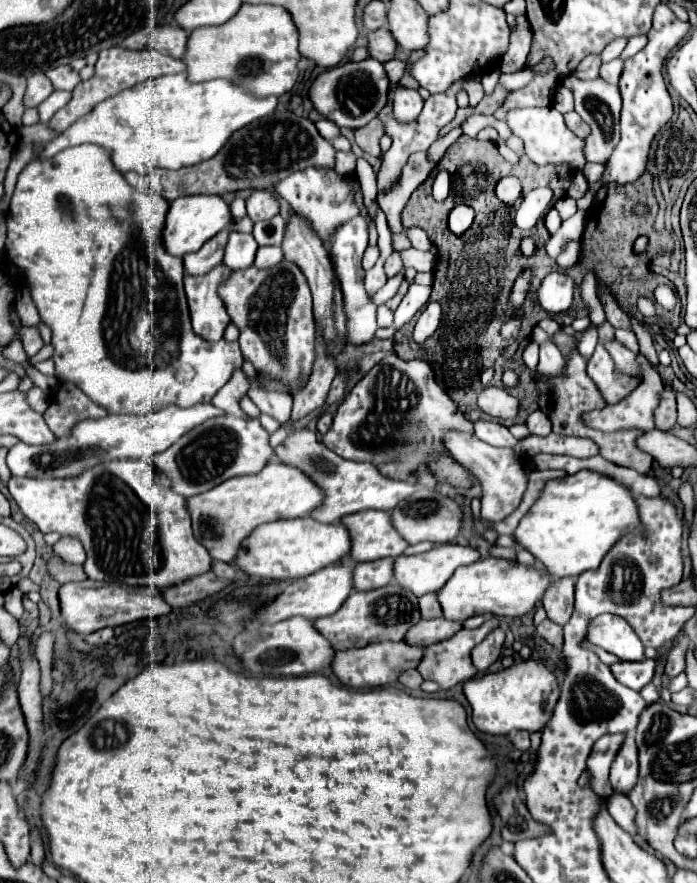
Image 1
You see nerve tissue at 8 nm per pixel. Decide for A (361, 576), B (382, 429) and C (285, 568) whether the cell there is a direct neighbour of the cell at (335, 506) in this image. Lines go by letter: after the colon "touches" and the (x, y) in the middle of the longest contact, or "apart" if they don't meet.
A: apart
B: touches (363, 462)
C: touches (322, 521)

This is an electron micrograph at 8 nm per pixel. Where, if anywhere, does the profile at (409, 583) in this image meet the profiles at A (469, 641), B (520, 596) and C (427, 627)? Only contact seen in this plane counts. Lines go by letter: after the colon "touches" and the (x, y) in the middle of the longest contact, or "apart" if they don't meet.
A: apart
B: touches (455, 570)
C: apart

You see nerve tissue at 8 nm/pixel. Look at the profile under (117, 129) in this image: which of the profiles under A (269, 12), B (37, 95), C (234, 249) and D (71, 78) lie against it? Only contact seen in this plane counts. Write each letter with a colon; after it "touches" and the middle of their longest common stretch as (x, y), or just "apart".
A: touches (235, 85)
B: apart
C: apart
D: apart

